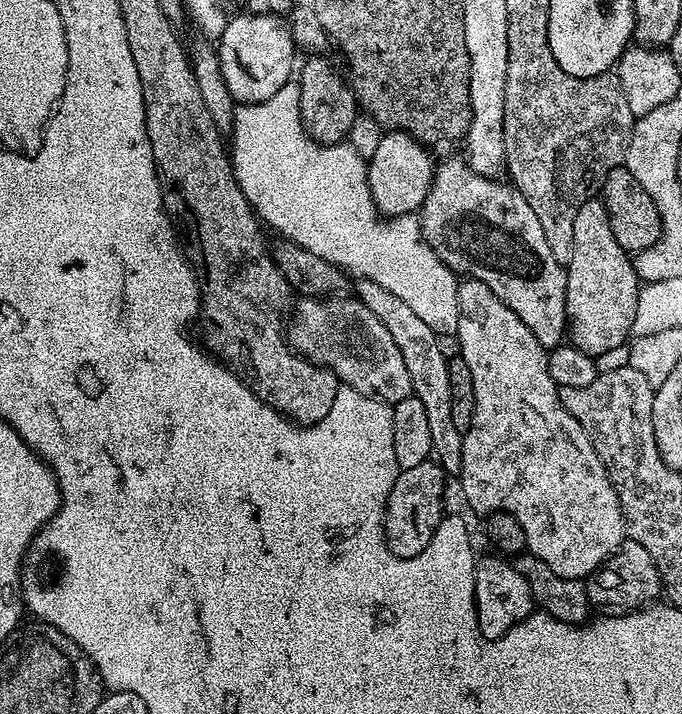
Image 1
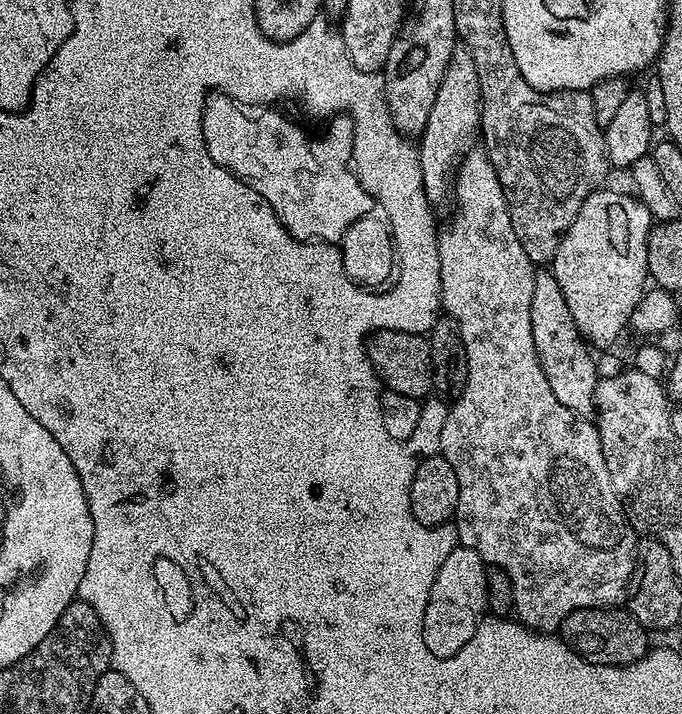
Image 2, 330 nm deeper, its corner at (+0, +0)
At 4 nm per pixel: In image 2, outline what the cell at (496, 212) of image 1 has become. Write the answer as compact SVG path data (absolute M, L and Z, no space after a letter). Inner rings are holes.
M537 271L532 278L532 289L534 302L530 302L530 326L534 330L534 346L540 355L546 382L550 382L554 398L558 398L566 410L575 416L591 417L596 410L594 390L598 379L593 349L578 330L574 314L570 314L570 306L566 306L562 286L558 286L558 278L554 278L551 271Z

